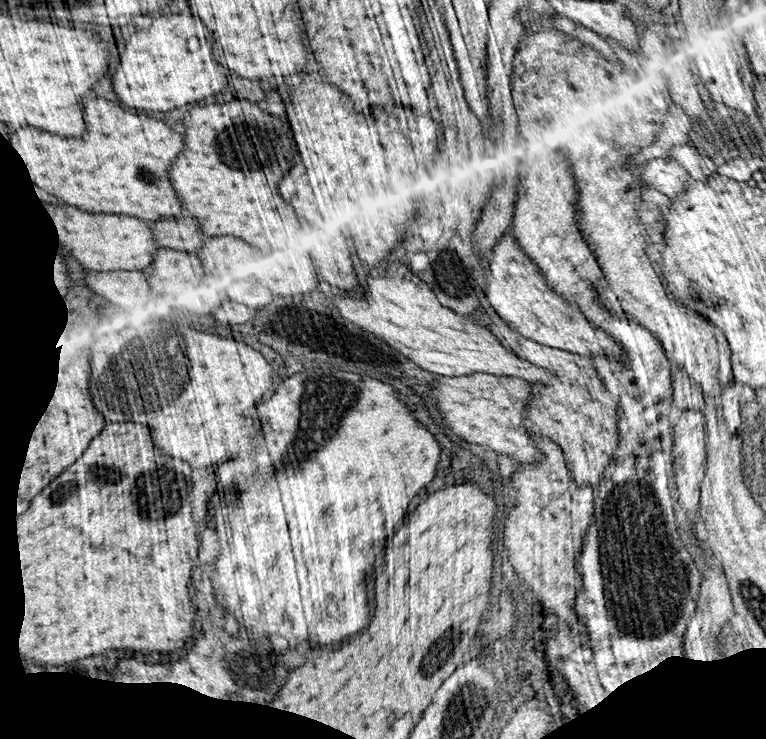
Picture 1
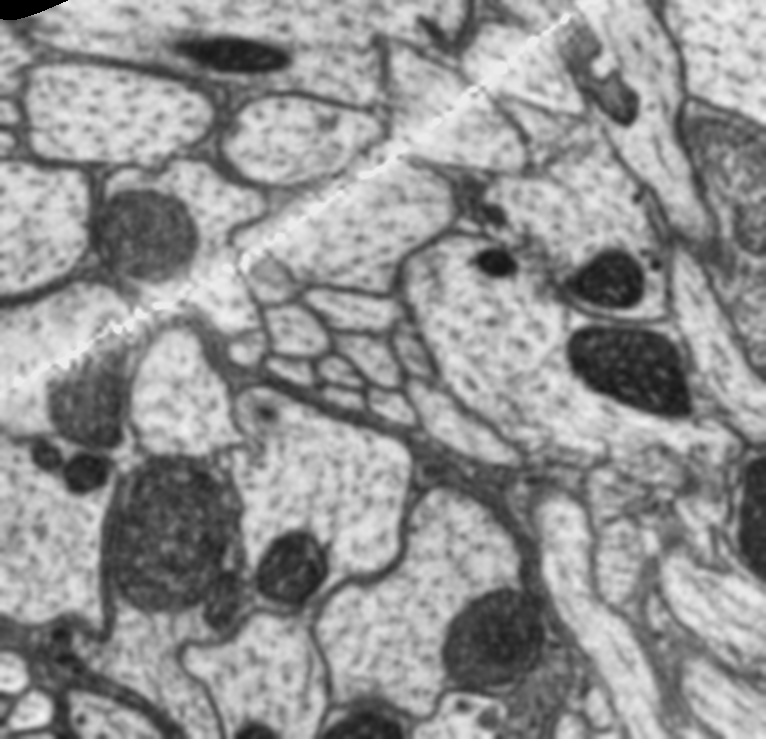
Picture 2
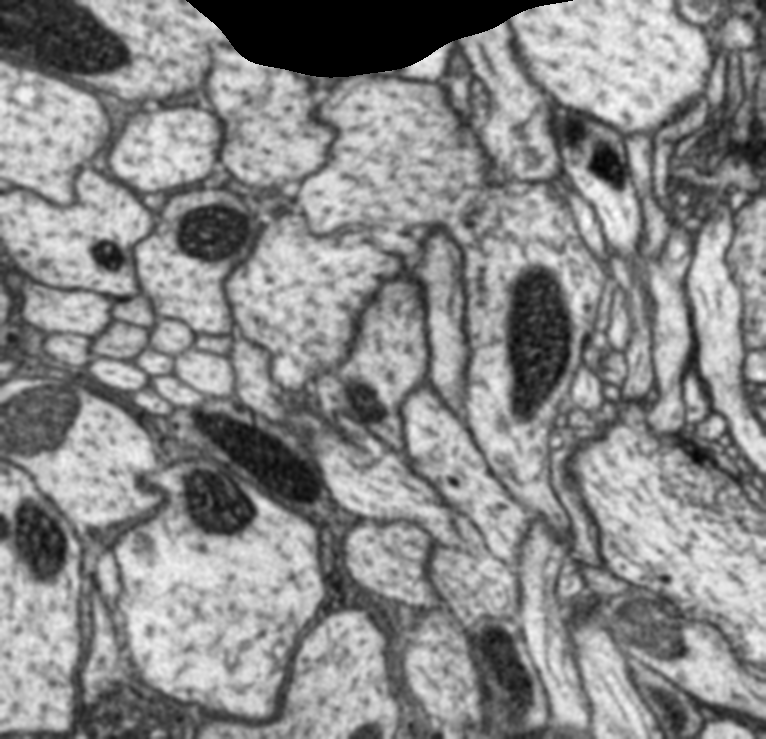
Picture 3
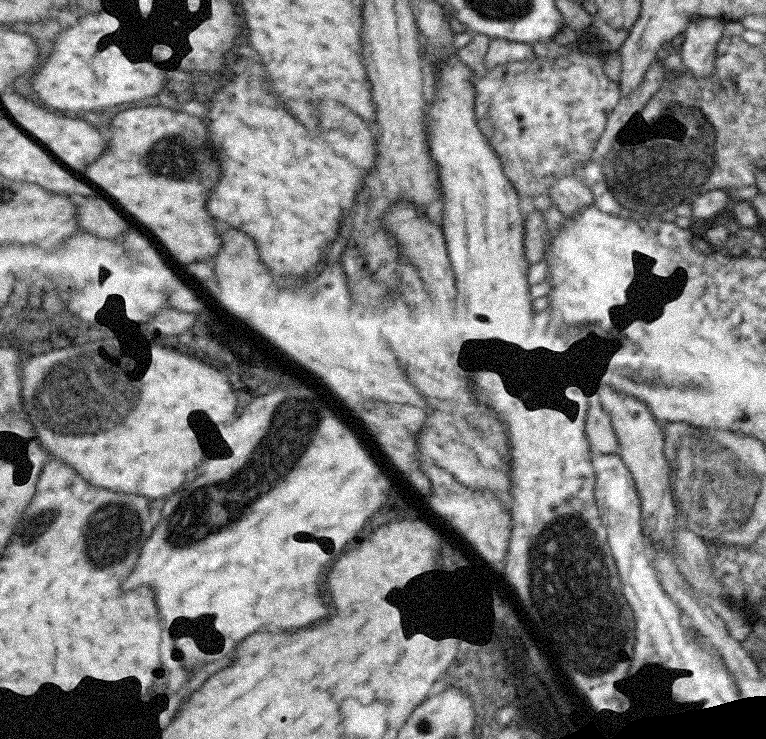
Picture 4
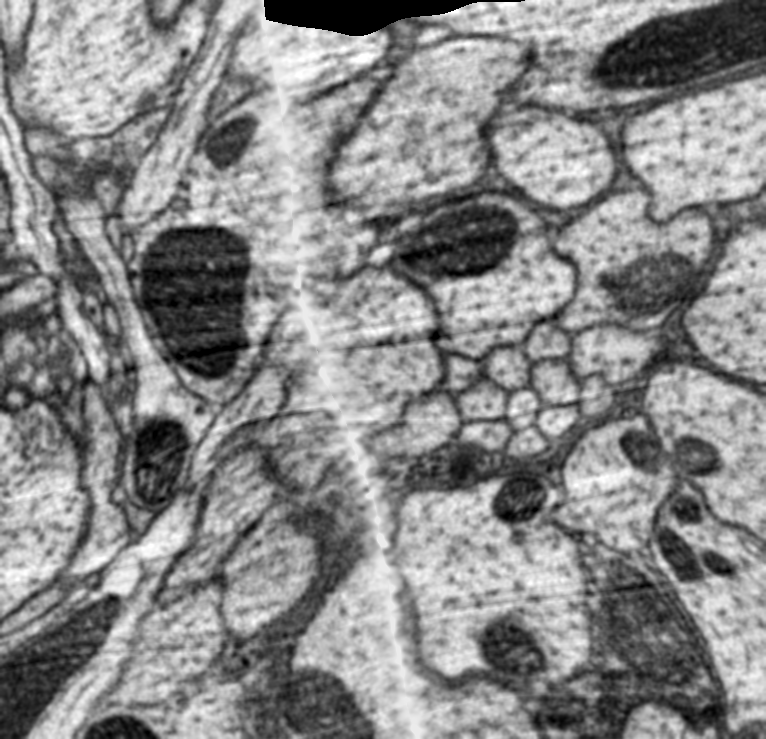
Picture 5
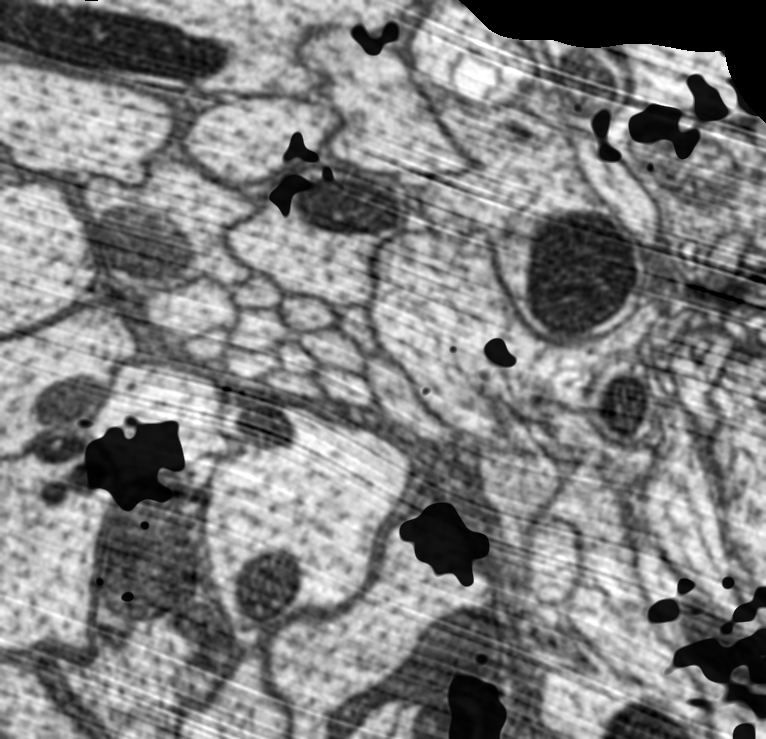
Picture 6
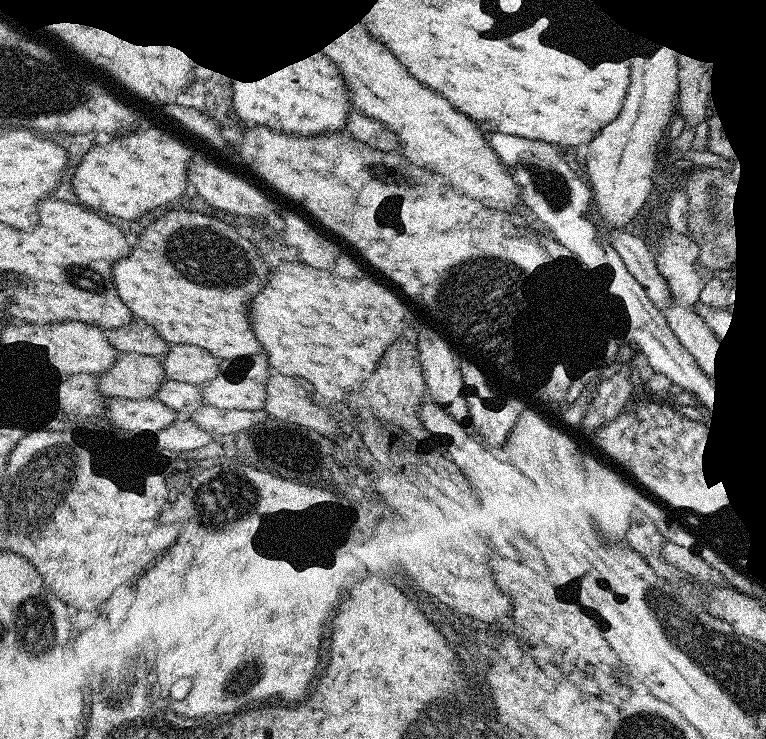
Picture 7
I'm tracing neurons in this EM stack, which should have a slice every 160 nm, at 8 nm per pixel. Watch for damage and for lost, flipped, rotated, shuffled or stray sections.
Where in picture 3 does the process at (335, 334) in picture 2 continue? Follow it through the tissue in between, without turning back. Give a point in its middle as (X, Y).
(208, 373)

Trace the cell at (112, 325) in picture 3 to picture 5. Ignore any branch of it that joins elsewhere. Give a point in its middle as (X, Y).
(554, 382)

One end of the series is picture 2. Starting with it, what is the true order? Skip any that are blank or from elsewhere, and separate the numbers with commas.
2, 6, 5, 7, 3, 1, 4

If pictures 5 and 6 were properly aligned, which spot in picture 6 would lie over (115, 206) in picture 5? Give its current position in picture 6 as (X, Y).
(639, 185)

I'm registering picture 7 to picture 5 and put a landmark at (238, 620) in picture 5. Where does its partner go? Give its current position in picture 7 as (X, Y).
(531, 619)

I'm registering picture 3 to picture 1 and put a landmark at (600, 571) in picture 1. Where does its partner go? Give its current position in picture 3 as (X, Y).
(466, 687)

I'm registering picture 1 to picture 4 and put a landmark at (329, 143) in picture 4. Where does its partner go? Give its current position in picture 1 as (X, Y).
(361, 117)

